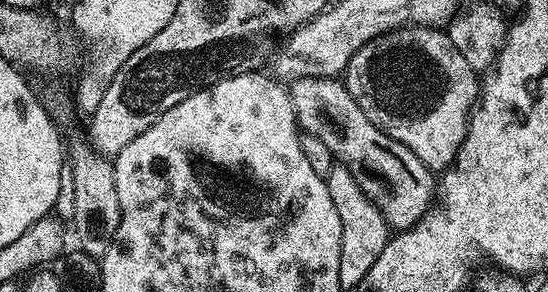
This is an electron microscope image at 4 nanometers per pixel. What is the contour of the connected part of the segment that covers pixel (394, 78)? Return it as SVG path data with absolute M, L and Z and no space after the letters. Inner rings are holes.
M403 26L399 30L391 30L388 34L369 40L349 60L345 71L345 85L357 100L361 112L381 128L393 140L405 144L421 164L425 164L433 172L442 172L450 166L457 156L461 144L467 135L467 127L471 120L471 111L476 109L477 99L481 94L481 82L477 71L457 52L453 40L442 29L430 26ZM419 90L428 90L431 99L427 102L427 110L419 110L415 114L415 101L419 98Z

